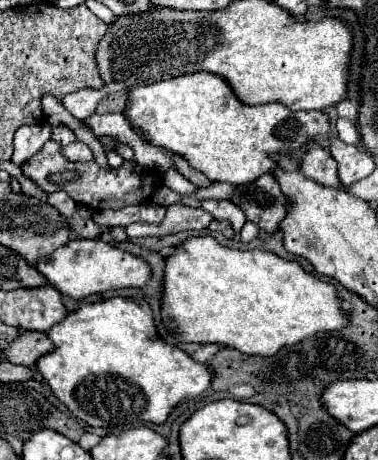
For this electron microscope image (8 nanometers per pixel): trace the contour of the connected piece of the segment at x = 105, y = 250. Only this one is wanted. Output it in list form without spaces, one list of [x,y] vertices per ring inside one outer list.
[[[71,239],[61,249],[53,251],[53,255],[41,257],[35,263],[35,269],[53,285],[61,295],[69,295],[73,299],[89,297],[93,293],[105,293],[111,289],[125,289],[125,287],[143,287],[149,277],[151,269],[149,265],[117,247],[111,247],[109,243],[95,241],[95,239]]]

